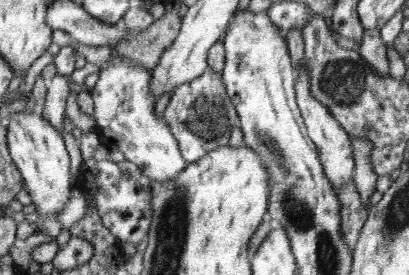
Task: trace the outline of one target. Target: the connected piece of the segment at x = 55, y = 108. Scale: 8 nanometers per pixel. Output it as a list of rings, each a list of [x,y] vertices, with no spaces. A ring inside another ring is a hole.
[[[57,73],[52,78],[52,84],[47,88],[48,93],[46,94],[42,118],[52,123],[56,130],[62,131],[67,97],[70,94],[70,78]]]

